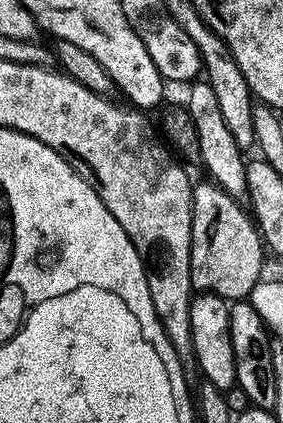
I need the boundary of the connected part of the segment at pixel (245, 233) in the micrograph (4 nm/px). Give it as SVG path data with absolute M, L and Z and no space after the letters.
M209 179L193 186L192 241L190 243L190 283L198 291L222 291L225 285L255 284L254 265L262 261L264 244L251 214L238 206L235 198L227 195Z

